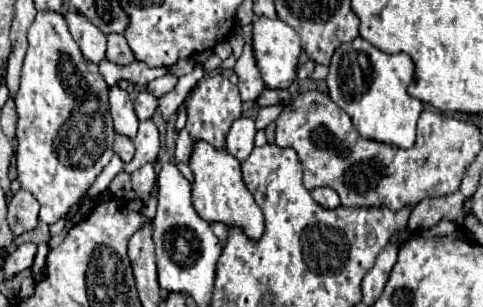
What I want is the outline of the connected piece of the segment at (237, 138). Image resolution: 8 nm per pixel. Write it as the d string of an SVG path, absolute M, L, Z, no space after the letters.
M247 117L237 119L231 125L229 135L227 135L227 151L243 163L251 155L255 133L257 133L257 127L255 127L253 119L247 119Z

